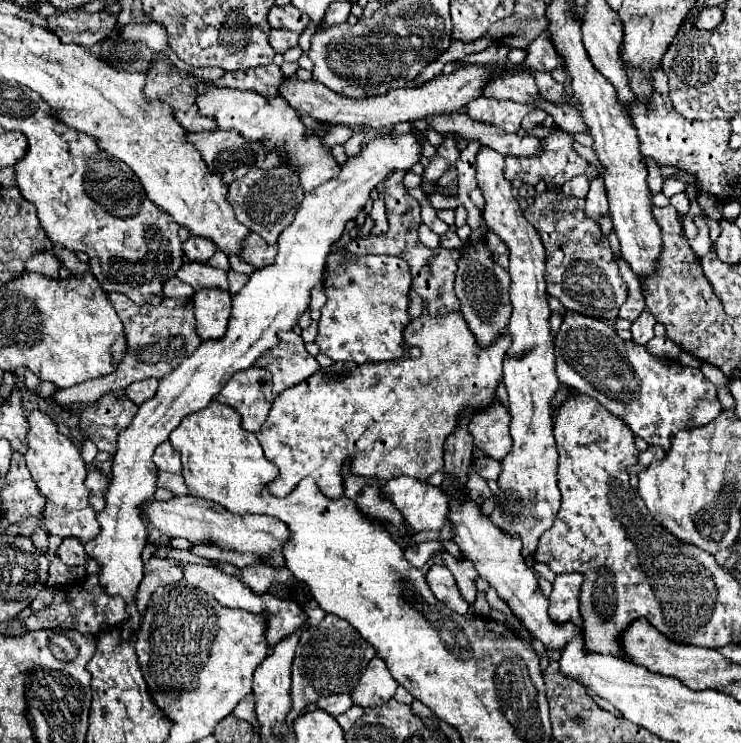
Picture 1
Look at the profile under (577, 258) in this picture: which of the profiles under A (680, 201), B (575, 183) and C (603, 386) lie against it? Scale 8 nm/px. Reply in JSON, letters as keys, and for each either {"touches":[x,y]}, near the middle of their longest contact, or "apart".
{"A":"apart","B":{"touches":[570,194]},"C":{"touches":[591,317]}}

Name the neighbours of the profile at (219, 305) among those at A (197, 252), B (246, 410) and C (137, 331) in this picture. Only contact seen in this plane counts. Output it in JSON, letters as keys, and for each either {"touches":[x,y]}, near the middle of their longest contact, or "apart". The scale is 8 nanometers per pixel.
{"A":"apart","B":"apart","C":{"touches":[196,329]}}

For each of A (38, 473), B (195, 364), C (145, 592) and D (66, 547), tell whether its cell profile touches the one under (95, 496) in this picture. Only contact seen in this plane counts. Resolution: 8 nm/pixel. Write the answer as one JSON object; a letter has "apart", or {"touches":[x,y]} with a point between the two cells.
{"A":{"touches":[88,493]},"B":{"touches":[105,498]},"C":"apart","D":"apart"}

